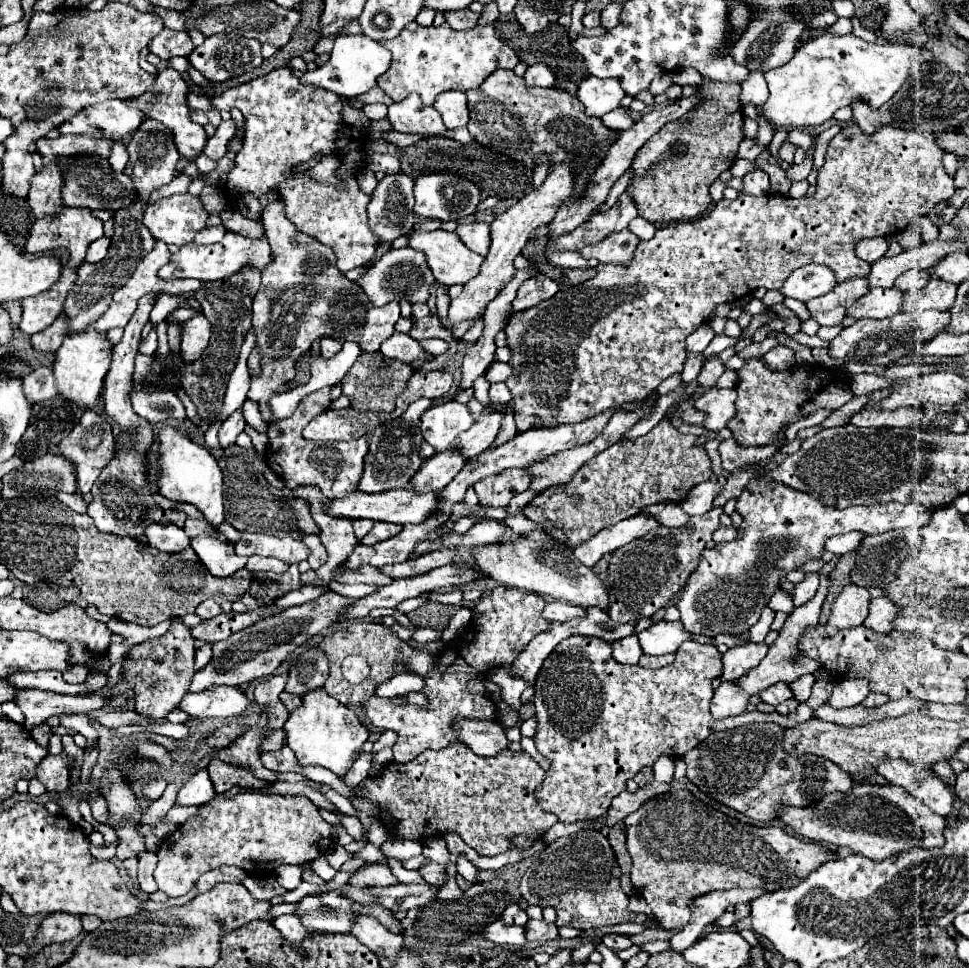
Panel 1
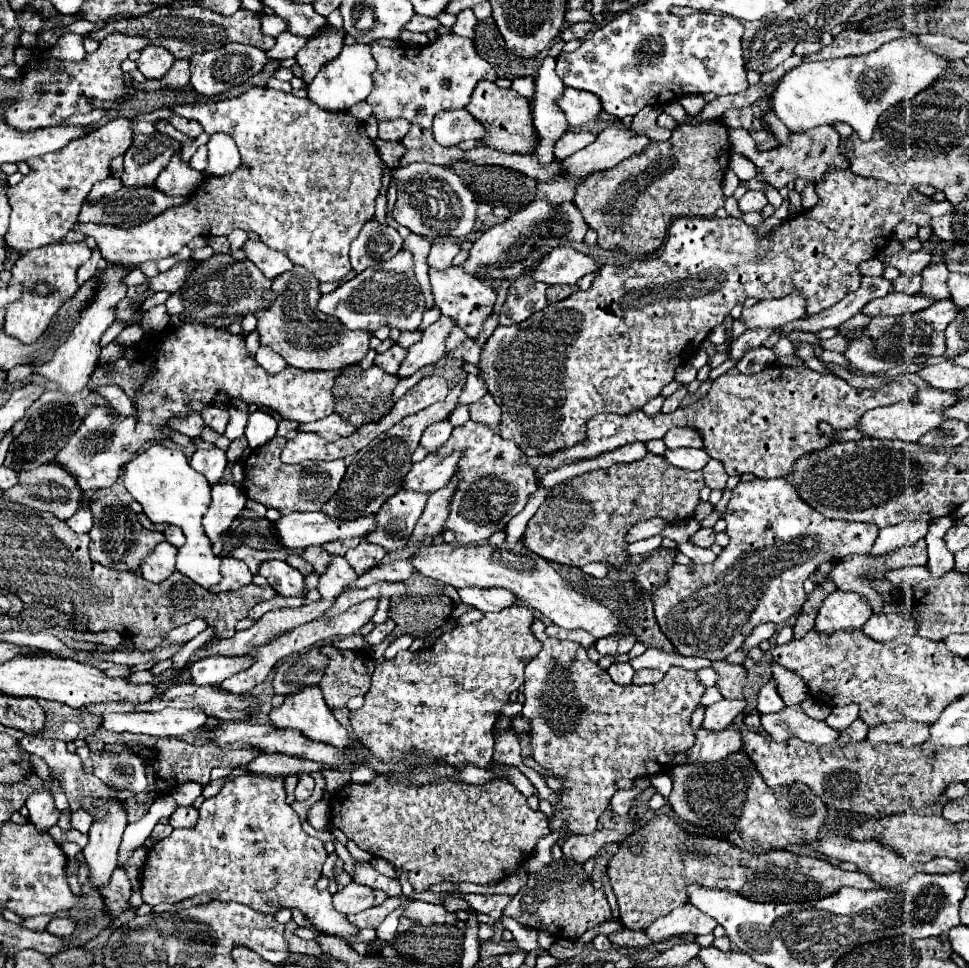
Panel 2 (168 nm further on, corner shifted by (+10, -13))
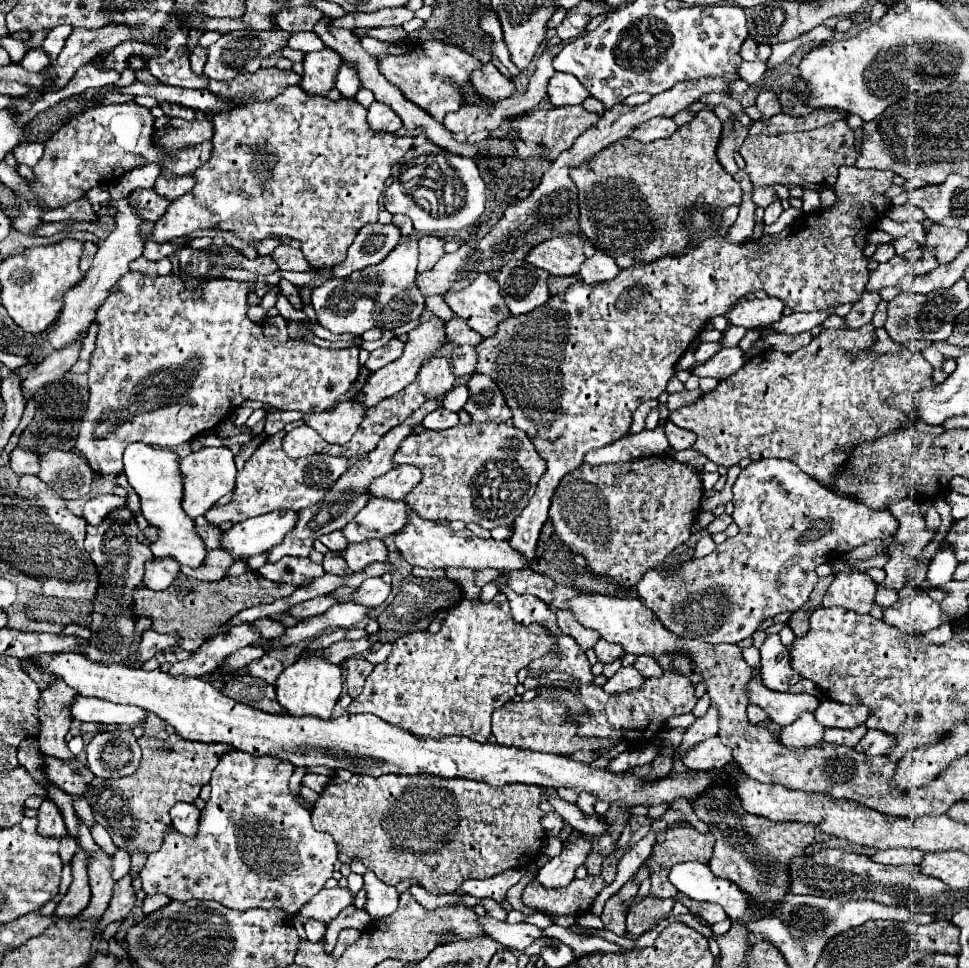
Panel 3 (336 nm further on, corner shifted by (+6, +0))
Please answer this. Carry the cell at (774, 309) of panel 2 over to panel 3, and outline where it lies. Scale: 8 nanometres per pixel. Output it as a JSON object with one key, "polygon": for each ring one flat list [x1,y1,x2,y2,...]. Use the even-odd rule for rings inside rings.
{"polygon":[[764,297,764,299,740,299,728,313,728,321,732,325,740,325,746,329,754,327,766,327,768,323,776,323,782,317,784,301,776,297]]}

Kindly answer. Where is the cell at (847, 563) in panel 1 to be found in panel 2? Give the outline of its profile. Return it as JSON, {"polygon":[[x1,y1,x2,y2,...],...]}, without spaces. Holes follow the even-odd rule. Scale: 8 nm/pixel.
{"polygon":[[822,582,822,584,816,584,814,592,808,596,808,600,804,602,804,608,800,610,798,618,796,618,796,624,794,624,794,638,802,638,806,632,810,632,814,628,814,618,818,616,818,610,824,602,824,598,828,594,832,594,836,590,836,584,834,582]]}

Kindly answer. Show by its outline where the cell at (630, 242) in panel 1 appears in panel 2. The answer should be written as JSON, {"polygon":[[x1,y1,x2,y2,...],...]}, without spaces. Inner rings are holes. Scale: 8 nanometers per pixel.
{"polygon":[[554,248,544,260,532,270,532,278,546,284,576,284,584,274,596,272,598,262,590,256,570,248]]}

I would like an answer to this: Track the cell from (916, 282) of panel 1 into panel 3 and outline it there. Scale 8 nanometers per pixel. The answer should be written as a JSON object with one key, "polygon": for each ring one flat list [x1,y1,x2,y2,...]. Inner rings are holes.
{"polygon":[[924,251,922,257,920,257,916,263,912,263,912,273,914,273,914,275,926,275,926,273,930,273,930,271,936,269,936,267,938,267,936,257,934,257,932,253]]}

